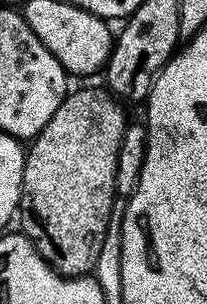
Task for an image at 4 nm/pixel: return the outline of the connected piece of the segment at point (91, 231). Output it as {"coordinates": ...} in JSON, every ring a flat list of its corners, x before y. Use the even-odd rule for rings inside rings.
{"coordinates":[[105,89,102,90,67,93,52,120,48,120,48,124,26,150,20,199,20,218,21,214,23,218,21,229,30,238,45,265,65,276,89,275,93,271,106,239,106,221,110,218,110,209,116,199,116,164,128,118,122,115,123,107]]}

